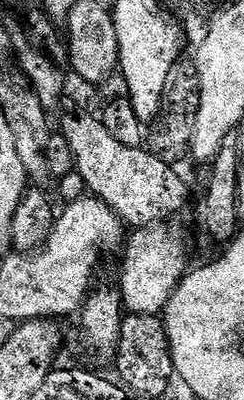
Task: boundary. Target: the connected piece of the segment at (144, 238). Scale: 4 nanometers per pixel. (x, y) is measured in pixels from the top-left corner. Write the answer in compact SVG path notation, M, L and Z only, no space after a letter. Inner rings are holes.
M156 223L136 228L135 233L126 238L123 257L124 306L132 313L162 314L167 308L175 288L189 272L187 265L187 241L171 225ZM127 249L127 250L126 250Z

